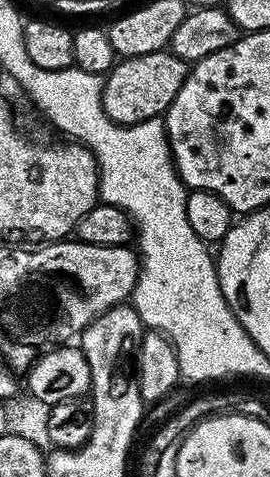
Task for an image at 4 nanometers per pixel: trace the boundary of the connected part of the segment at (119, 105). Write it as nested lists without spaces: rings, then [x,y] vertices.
[[[168,49],[114,62],[113,70],[104,76],[105,88],[101,94],[107,117],[119,125],[130,127],[139,121],[164,116],[171,101],[175,101],[175,93],[179,93],[189,69],[190,64],[175,57]]]

